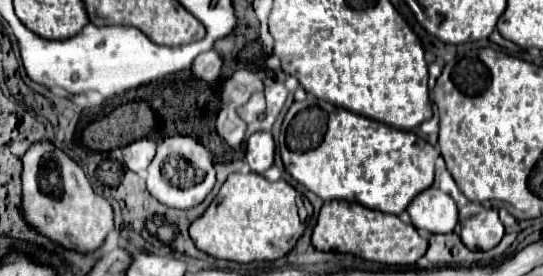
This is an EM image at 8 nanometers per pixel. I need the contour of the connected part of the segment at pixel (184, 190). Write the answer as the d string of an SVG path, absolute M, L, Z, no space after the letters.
M173 134L159 146L153 162L147 168L147 188L161 204L187 210L201 204L215 186L215 168L209 150L193 136Z

